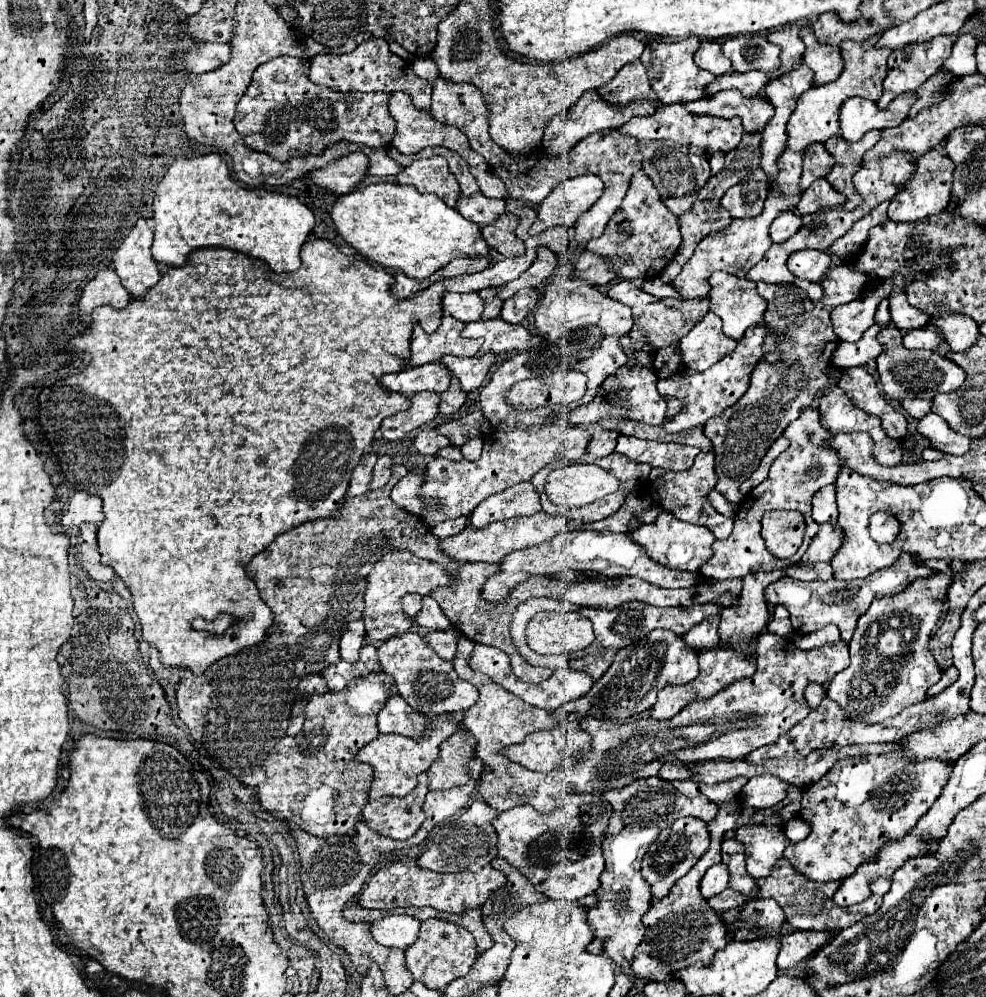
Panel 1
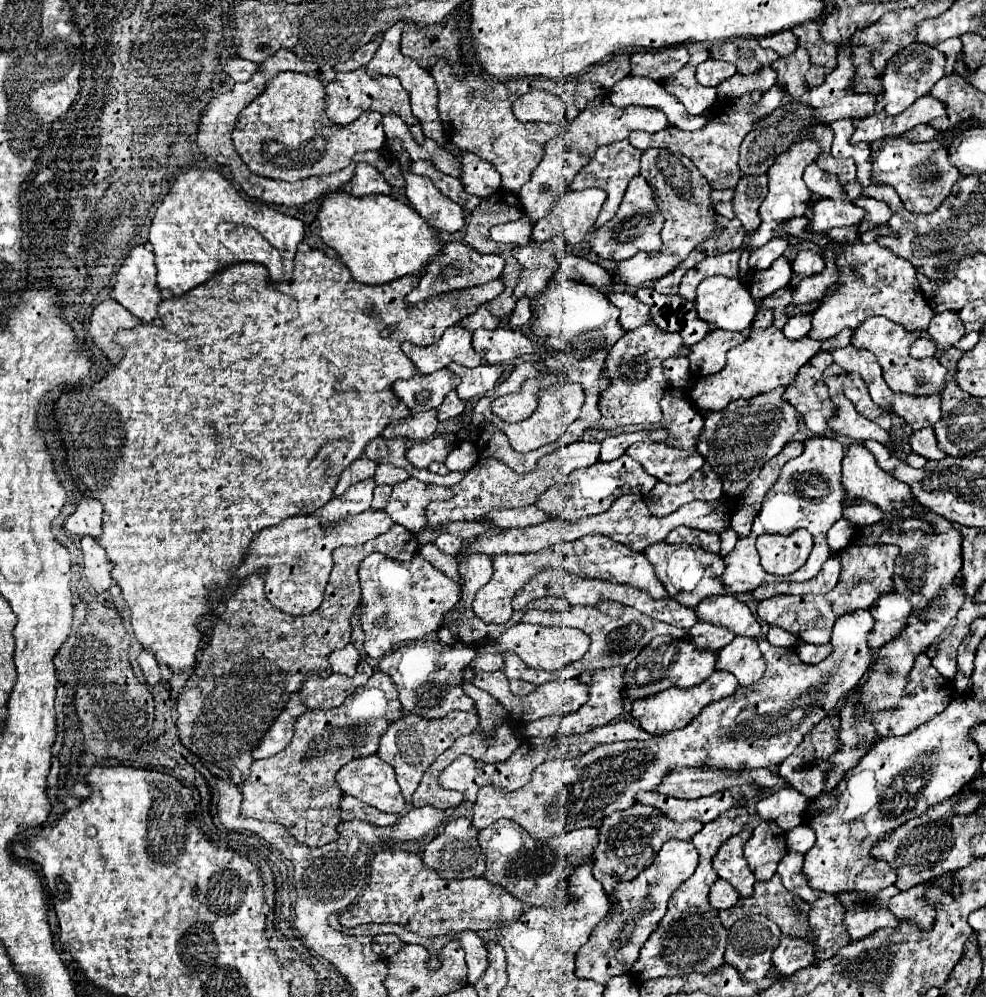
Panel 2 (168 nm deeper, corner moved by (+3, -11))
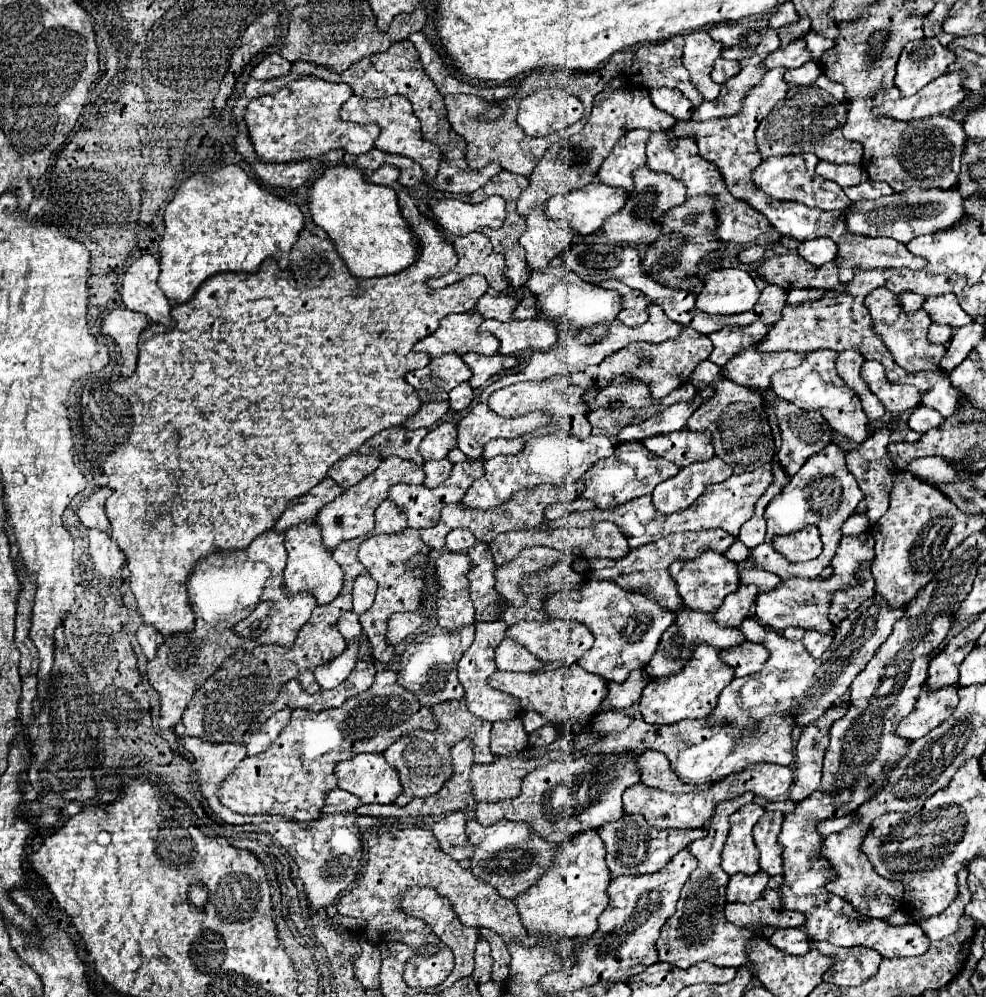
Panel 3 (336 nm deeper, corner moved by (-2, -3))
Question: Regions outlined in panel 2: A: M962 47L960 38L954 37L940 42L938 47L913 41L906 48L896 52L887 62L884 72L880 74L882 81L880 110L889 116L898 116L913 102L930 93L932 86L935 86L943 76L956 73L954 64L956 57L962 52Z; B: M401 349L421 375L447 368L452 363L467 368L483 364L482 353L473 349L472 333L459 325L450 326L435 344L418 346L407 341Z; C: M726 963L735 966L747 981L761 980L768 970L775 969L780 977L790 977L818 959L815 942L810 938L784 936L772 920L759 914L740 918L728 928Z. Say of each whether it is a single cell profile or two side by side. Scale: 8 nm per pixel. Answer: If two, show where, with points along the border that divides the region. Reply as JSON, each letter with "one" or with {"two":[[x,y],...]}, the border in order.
{"A":{"two":[[936,49],[945,56],[946,74]]},"B":"one","C":{"two":[[782,935],[771,953],[771,965],[773,967]]}}

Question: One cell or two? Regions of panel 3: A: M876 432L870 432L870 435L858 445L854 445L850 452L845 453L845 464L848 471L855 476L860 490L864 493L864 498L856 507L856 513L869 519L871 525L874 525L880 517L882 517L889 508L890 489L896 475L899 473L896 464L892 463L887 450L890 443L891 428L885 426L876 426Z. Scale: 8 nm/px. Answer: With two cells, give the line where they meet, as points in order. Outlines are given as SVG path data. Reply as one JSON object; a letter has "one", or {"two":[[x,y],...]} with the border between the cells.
{"A":"one"}

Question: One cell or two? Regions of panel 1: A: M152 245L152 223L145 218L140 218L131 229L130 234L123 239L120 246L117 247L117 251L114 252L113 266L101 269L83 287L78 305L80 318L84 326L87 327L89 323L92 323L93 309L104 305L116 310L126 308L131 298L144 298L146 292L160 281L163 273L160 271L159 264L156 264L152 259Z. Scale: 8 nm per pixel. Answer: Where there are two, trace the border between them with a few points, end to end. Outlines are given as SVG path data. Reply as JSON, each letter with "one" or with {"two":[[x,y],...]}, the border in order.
{"A":{"two":[[112,267],[121,282],[131,297]]}}

